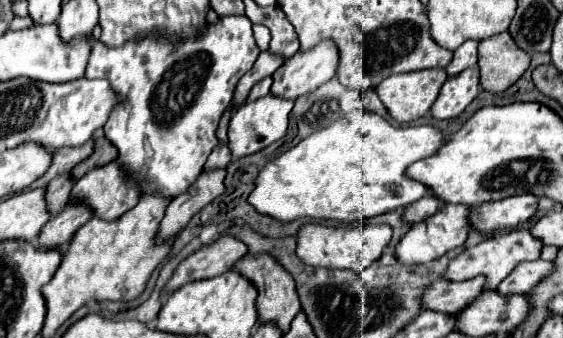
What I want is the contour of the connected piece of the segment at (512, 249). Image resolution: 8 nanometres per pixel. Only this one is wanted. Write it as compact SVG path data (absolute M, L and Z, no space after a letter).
M512 229L510 233L508 231L506 233L496 233L494 237L484 239L478 245L464 249L456 259L452 259L448 263L448 269L444 271L444 279L446 281L468 281L468 279L474 279L474 277L482 275L482 277L486 277L484 291L494 291L498 287L498 283L506 275L510 275L510 271L520 261L538 259L540 257L540 249L542 249L542 243L538 239L532 239L530 231L526 231L526 229Z

